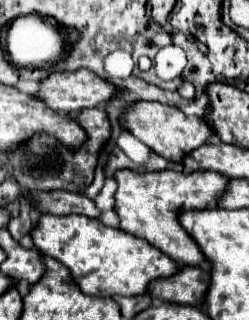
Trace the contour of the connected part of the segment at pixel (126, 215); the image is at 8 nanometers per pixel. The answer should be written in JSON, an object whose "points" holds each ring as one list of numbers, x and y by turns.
{"points":[[120,170,116,172,118,192,116,192,116,214,120,216,122,230,148,240,152,246,160,248,164,254,168,254,174,262,180,266,186,264,208,264,206,256,198,248,192,236,180,226,180,212,186,206,192,206,192,210,206,210,210,206,218,206,220,196,224,194,228,186,228,178,224,178,218,172,192,172,182,174,174,170,164,172,132,172,132,170]]}

